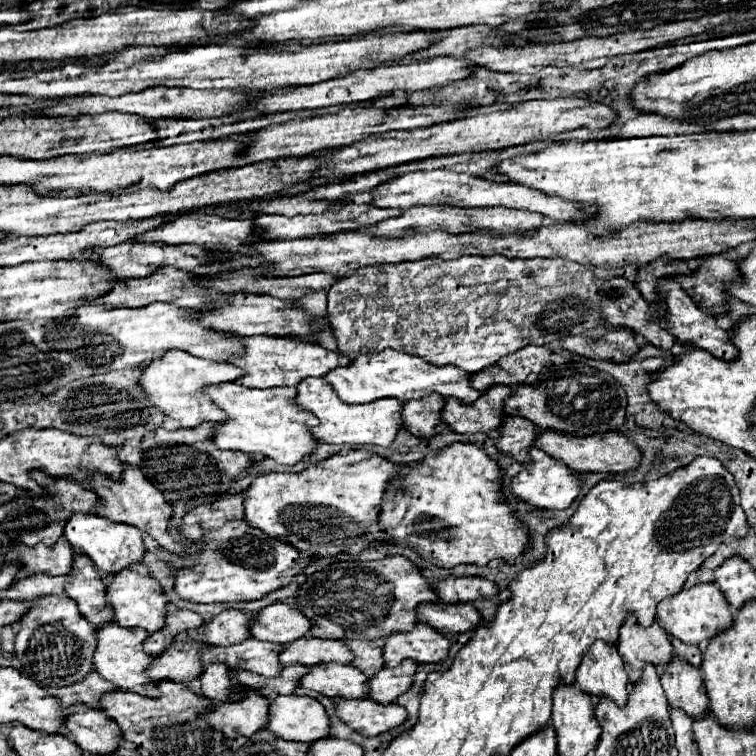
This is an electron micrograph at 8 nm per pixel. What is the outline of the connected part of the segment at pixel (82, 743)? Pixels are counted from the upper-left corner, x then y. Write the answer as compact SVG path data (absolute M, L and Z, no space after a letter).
M77 703L71 705L67 713L69 735L83 751L91 755L105 755L119 749L123 733L113 719L107 719L103 711L89 709L83 703Z

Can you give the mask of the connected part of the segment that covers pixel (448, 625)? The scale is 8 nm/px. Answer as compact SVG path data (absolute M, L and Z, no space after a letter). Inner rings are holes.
M423 603L417 607L419 621L439 629L447 639L479 627L481 613L471 603Z

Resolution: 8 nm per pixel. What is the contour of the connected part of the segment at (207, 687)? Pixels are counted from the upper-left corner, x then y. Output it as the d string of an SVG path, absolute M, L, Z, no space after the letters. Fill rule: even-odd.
M223 663L209 665L201 679L201 693L211 701L223 701L227 699L229 691L239 691L237 683L231 679L231 669L227 669Z

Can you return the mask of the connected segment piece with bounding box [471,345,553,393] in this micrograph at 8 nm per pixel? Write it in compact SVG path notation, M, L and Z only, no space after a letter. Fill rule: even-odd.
M527 345L513 355L501 359L499 365L489 367L473 377L477 391L485 393L495 385L519 385L519 383L539 383L539 373L543 367L551 365L551 349Z

